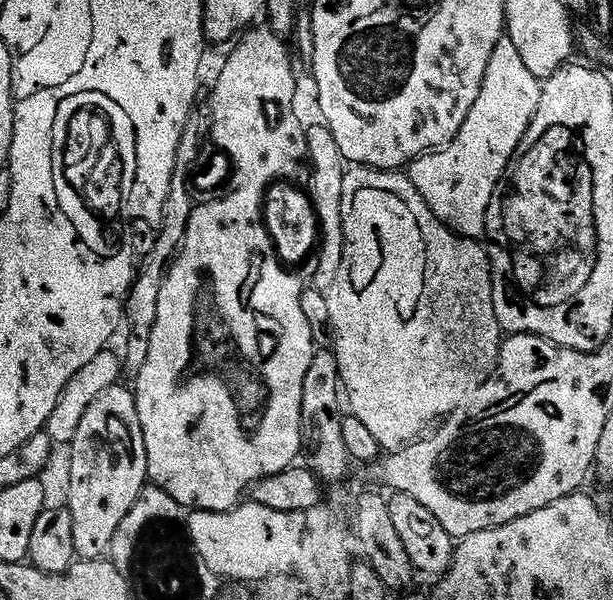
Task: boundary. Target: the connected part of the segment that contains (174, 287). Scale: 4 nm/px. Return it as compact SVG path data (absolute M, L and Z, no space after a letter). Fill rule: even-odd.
M261 26L257 32L248 30L239 37L238 43L233 47L230 60L222 71L218 84L211 88L212 96L212 129L219 144L236 156L236 167L240 168L240 176L236 176L235 185L245 184L245 189L235 191L228 196L224 203L207 201L197 204L192 209L190 226L186 230L184 247L180 249L173 265L168 269L168 277L162 286L162 294L158 294L158 318L152 327L150 342L150 354L146 354L146 362L140 372L135 373L134 391L136 393L136 405L138 406L138 418L142 426L142 434L146 442L146 458L148 459L148 479L153 485L161 488L166 494L174 498L184 510L198 512L228 512L245 499L246 493L252 485L260 479L278 474L297 463L296 459L302 456L302 386L306 378L306 370L310 370L310 362L314 362L317 354L316 343L310 334L310 322L306 322L306 313L302 310L302 281L298 278L289 278L276 268L276 260L272 260L272 248L268 248L268 239L272 232L260 228L260 203L265 199L264 195L268 187L276 179L287 177L292 172L291 168L299 160L303 161L308 155L308 133L305 125L300 125L300 120L294 113L288 112L292 103L296 100L296 72L292 69L292 56L283 39L267 27ZM240 152L252 152L252 168L244 164L244 156Z

